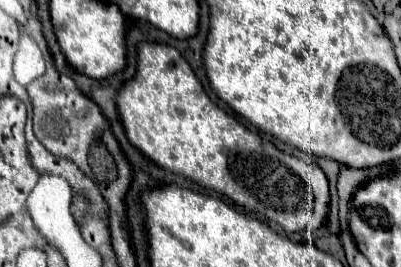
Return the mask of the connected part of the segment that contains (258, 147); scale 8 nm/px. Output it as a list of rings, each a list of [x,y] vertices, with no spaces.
[[[141,43],[137,45],[137,71],[135,77],[121,87],[117,93],[117,111],[121,117],[121,123],[125,127],[127,139],[151,161],[155,161],[159,167],[179,173],[187,179],[193,179],[195,183],[213,189],[237,205],[259,213],[267,217],[269,221],[275,221],[281,225],[287,233],[295,231],[307,231],[307,229],[319,229],[325,221],[327,209],[329,209],[329,185],[327,177],[301,177],[301,173],[321,173],[317,165],[311,165],[303,159],[297,159],[293,155],[287,155],[279,151],[273,143],[265,141],[259,135],[237,123],[231,115],[227,115],[221,107],[217,107],[207,93],[203,91],[199,79],[195,77],[189,63],[181,57],[181,53],[175,47],[161,45],[161,43]]]

